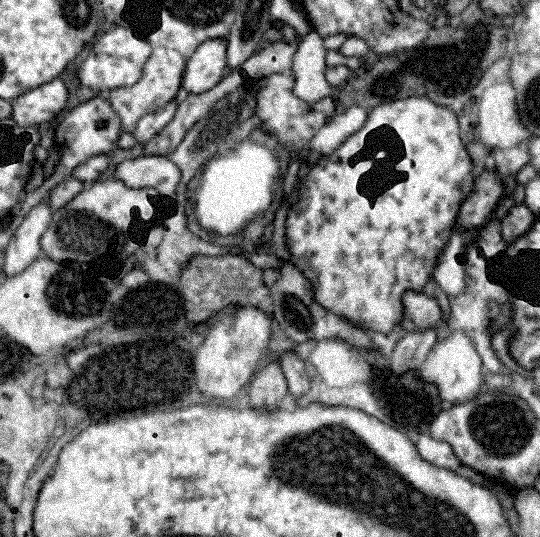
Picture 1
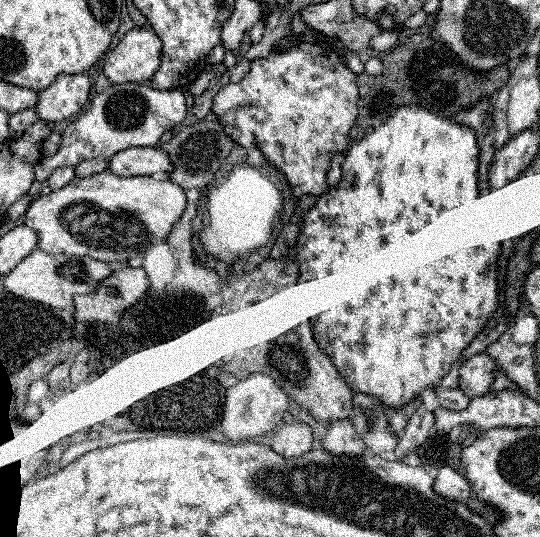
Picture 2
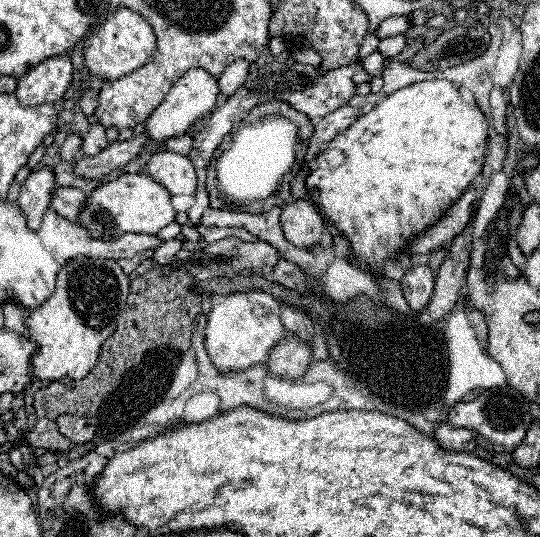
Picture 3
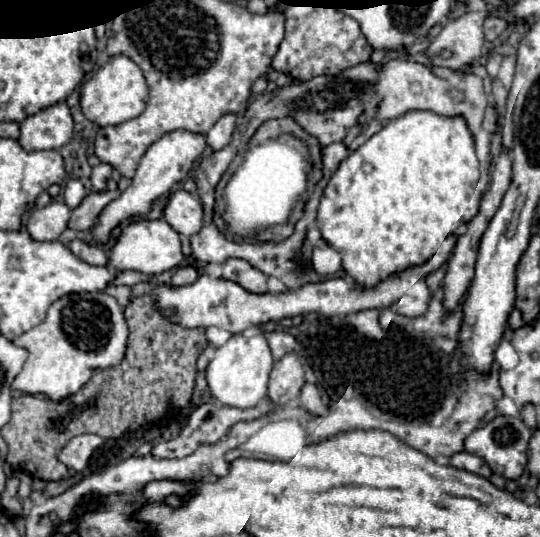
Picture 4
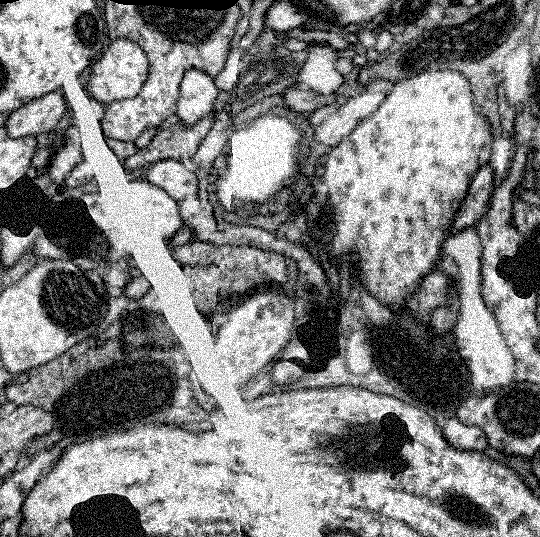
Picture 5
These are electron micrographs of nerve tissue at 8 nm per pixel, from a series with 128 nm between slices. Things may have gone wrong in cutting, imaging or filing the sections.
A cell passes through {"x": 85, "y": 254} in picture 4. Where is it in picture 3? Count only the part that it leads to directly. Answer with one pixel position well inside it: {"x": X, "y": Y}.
{"x": 66, "y": 203}

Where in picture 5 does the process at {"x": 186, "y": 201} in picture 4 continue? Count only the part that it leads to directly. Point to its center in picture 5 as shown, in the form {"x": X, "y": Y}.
{"x": 171, "y": 175}

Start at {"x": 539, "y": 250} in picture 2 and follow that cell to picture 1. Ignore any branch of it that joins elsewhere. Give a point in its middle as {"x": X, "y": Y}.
{"x": 520, "y": 219}

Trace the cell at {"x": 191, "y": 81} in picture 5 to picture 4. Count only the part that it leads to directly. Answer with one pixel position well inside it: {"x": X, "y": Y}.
{"x": 170, "y": 159}

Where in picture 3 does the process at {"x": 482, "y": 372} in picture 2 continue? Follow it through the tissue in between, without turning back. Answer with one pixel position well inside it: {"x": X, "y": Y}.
{"x": 418, "y": 285}

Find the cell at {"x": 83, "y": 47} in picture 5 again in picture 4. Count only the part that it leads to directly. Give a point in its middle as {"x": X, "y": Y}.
{"x": 36, "y": 55}

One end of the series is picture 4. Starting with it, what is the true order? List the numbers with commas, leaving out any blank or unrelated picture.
4, 3, 5, 1, 2

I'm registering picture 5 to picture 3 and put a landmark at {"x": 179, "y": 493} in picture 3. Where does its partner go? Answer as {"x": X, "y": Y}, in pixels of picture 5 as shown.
{"x": 169, "y": 496}

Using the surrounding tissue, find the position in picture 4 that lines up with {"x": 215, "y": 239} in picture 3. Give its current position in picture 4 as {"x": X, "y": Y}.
{"x": 212, "y": 282}

